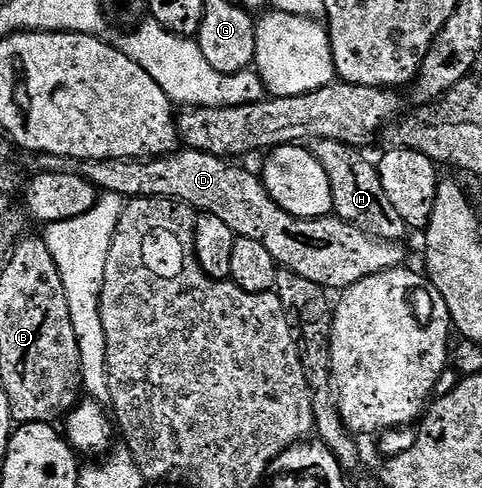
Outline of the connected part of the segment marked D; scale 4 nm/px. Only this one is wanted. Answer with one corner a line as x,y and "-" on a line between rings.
184,148
183,150
177,150
171,152
168,156
153,156
150,160
72,160
68,156
46,156
43,154
35,157
36,168
42,172
78,172
82,178
86,178
89,182
101,192
113,192
119,196
125,198
135,198
137,196
153,196
154,198
166,198
167,200
180,200
184,204
188,204
191,208
195,208
197,213
209,212
214,214
215,217
223,222
226,222
227,226
230,226
230,230
233,231
235,237
241,236
242,238
254,238
254,242
262,242
262,246
266,246
266,250
270,250
270,254
274,254
277,265
281,269
293,272
294,274
302,274
302,278
310,278
310,282
314,282
318,286
322,286
325,290
343,290
354,286
354,282
362,282
362,278
367,276
373,276
379,272
385,272
391,268
401,267
405,263
404,260
404,247
405,245
399,240
379,240
374,238
370,234
366,234
362,230
358,230
350,222
340,219
335,214
329,214
327,216
319,216
318,218
298,218
294,214
290,214
286,210
282,210
282,206
278,206
278,202
274,202
274,198
266,190
263,179
259,175
256,176
252,172
247,172
244,168
239,168
239,163
233,162
231,159
215,156
214,154
206,154
205,152
199,152
193,148

